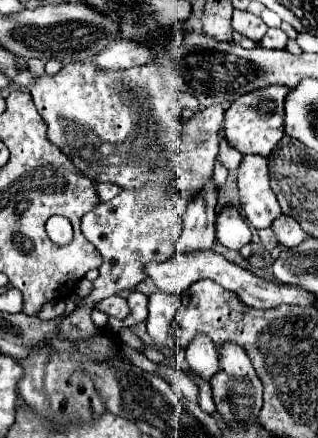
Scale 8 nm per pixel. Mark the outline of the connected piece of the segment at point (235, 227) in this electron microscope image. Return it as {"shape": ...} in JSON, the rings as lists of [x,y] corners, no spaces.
{"shape":[[[226,205],[216,221],[216,239],[228,247],[238,251],[240,247],[248,245],[252,239],[250,227],[244,223],[240,211],[232,205]]]}

